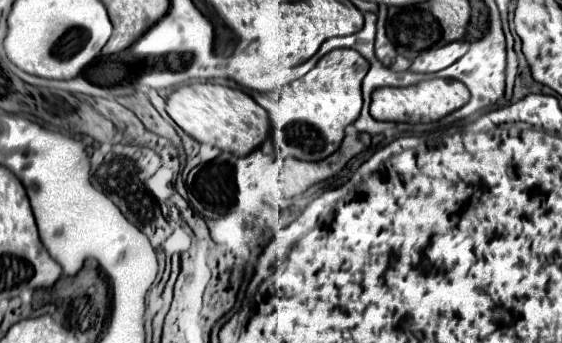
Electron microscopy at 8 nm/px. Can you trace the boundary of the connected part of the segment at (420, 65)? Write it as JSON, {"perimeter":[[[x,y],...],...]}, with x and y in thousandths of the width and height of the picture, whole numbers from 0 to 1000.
{"perimeter":[[[804,120],[804,125],[790,131],[790,137],[762,143],[762,149],[747,155],[737,172],[730,201],[737,213],[776,213],[776,207],[794,201],[804,184],[811,184],[829,149],[833,149],[833,125],[829,120]]]}

